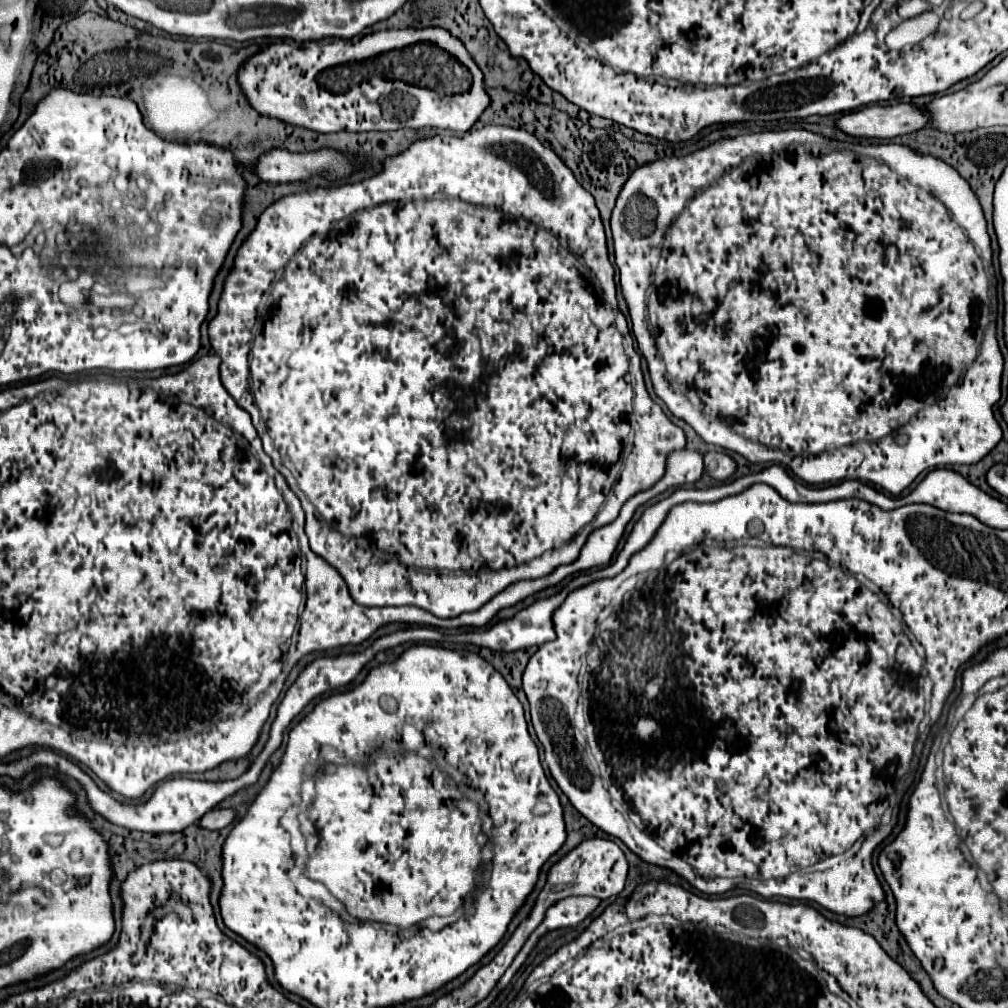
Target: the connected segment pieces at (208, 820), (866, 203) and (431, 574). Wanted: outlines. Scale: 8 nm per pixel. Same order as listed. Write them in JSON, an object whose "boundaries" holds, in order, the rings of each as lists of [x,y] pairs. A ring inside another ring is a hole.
{"boundaries":[[[[213,809],[207,815],[203,815],[203,819],[199,821],[199,827],[215,831],[215,829],[223,829],[233,821],[235,813],[231,809]]],[[[789,129],[789,131],[779,131],[779,133],[759,133],[759,135],[743,135],[743,137],[735,137],[735,139],[721,139],[721,141],[717,141],[717,143],[713,143],[713,145],[709,145],[709,147],[707,147],[707,149],[701,149],[701,151],[695,151],[695,153],[691,153],[691,155],[687,155],[687,157],[667,157],[667,159],[659,159],[659,161],[655,161],[655,163],[649,163],[649,165],[643,165],[643,167],[639,167],[639,169],[637,169],[637,171],[633,171],[633,175],[631,175],[631,177],[629,177],[629,179],[627,179],[627,183],[625,183],[625,185],[623,185],[623,191],[621,191],[621,193],[619,193],[619,199],[617,199],[617,205],[615,205],[615,209],[613,209],[613,215],[611,215],[611,231],[613,231],[613,247],[615,247],[615,263],[617,263],[617,267],[619,267],[619,277],[621,277],[621,289],[623,289],[623,297],[625,297],[625,301],[627,301],[627,305],[628,305],[628,308],[629,308],[629,315],[630,315],[630,318],[631,318],[631,319],[632,319],[632,320],[631,320],[631,322],[632,322],[632,329],[633,329],[633,334],[634,334],[634,335],[635,335],[635,337],[636,337],[636,340],[637,340],[637,345],[638,345],[638,348],[639,348],[639,351],[640,351],[640,352],[641,352],[641,354],[642,354],[642,356],[643,356],[643,357],[645,357],[645,359],[646,359],[646,361],[647,361],[647,365],[648,365],[648,369],[649,369],[649,373],[650,373],[650,378],[651,378],[651,381],[652,381],[652,384],[653,384],[653,387],[655,387],[655,393],[657,393],[657,397],[659,397],[659,399],[661,399],[661,401],[663,401],[663,403],[665,403],[665,405],[667,405],[667,407],[669,407],[669,411],[673,411],[673,413],[675,413],[675,415],[679,415],[679,417],[681,417],[681,419],[683,419],[683,421],[685,421],[685,423],[689,423],[689,425],[691,425],[691,427],[693,427],[693,429],[695,429],[695,431],[697,431],[697,435],[699,435],[699,437],[701,437],[701,439],[703,439],[703,441],[707,441],[707,443],[713,443],[713,445],[719,445],[719,447],[723,447],[723,449],[727,449],[727,451],[735,451],[735,453],[739,453],[739,455],[743,455],[743,457],[745,457],[745,459],[749,459],[749,461],[751,461],[751,463],[783,463],[783,465],[785,465],[785,467],[789,467],[789,469],[791,469],[791,471],[793,471],[793,473],[795,473],[795,475],[797,475],[797,477],[799,477],[799,479],[801,479],[801,481],[805,481],[805,483],[811,483],[811,485],[817,485],[817,483],[837,483],[837,481],[845,481],[845,479],[859,479],[859,481],[863,481],[863,483],[867,483],[867,481],[869,481],[869,483],[875,483],[875,485],[879,485],[879,487],[881,487],[881,489],[885,489],[885,491],[887,491],[887,493],[891,493],[891,495],[899,495],[899,493],[901,493],[901,491],[903,491],[903,489],[907,489],[907,487],[909,487],[909,485],[911,485],[911,483],[913,483],[913,481],[915,481],[915,479],[917,479],[917,475],[919,475],[919,473],[921,473],[921,471],[927,471],[927,469],[933,469],[933,467],[939,467],[939,465],[955,465],[955,463],[969,463],[969,465],[971,465],[971,463],[977,463],[977,461],[981,461],[981,459],[983,459],[983,457],[985,457],[985,455],[987,455],[987,453],[989,453],[989,451],[991,451],[991,449],[993,449],[993,447],[995,447],[995,445],[997,445],[997,443],[999,443],[999,441],[1001,441],[1001,427],[999,427],[999,423],[997,423],[997,421],[995,421],[995,415],[993,415],[993,407],[995,407],[995,405],[997,405],[997,403],[999,403],[999,399],[1001,399],[1001,373],[1003,373],[1003,355],[1001,355],[1001,351],[999,351],[999,345],[997,345],[997,337],[995,337],[995,323],[991,323],[991,325],[989,325],[989,327],[987,327],[987,323],[989,323],[989,281],[987,281],[987,275],[985,275],[985,269],[983,269],[983,263],[981,263],[981,257],[983,257],[983,247],[991,247],[991,241],[989,241],[989,235],[987,235],[987,225],[985,225],[985,217],[983,217],[983,211],[981,211],[981,207],[977,207],[977,197],[975,197],[975,193],[973,193],[973,189],[971,189],[971,187],[969,187],[969,183],[967,183],[967,181],[965,181],[965,179],[963,179],[963,177],[961,177],[961,175],[959,175],[959,173],[957,173],[957,171],[955,171],[955,169],[953,169],[953,167],[951,167],[951,165],[947,165],[947,163],[943,163],[943,161],[935,161],[935,159],[933,159],[933,157],[925,157],[925,155],[917,155],[917,153],[915,153],[915,151],[911,151],[911,149],[909,149],[909,147],[905,147],[905,145],[895,145],[895,143],[889,143],[889,145],[851,145],[851,143],[843,143],[843,145],[841,145],[841,147],[847,147],[847,149],[837,149],[837,147],[831,147],[831,143],[837,143],[837,141],[827,141],[827,139],[823,139],[823,137],[817,137],[817,135],[811,135],[811,133],[807,133],[807,131],[797,131],[797,129]],[[679,215],[687,215],[687,231],[683,231],[683,239],[679,239],[679,243],[675,243],[675,247],[667,247],[667,225],[671,225],[671,223],[675,223],[675,219],[679,219]],[[953,383],[957,383],[957,384],[956,384],[956,385],[955,385],[955,386],[953,386],[953,387],[951,387],[951,388],[949,388],[949,389],[948,389],[948,393],[947,393],[947,391],[946,391],[946,392],[945,392],[945,395],[944,395],[944,396],[942,396],[942,397],[940,397],[940,398],[939,398],[939,401],[938,401],[938,402],[935,402],[935,405],[931,405],[931,407],[927,407],[927,409],[923,409],[923,405],[925,405],[925,399],[927,399],[927,397],[929,397],[929,395],[925,395],[925,393],[935,393],[935,394],[938,394],[938,393],[936,393],[936,391],[935,391],[935,390],[938,390],[938,389],[941,389],[941,388],[942,388],[942,387],[947,387],[947,385],[953,385]]],[[[485,125],[481,129],[467,131],[463,137],[435,135],[435,137],[427,137],[427,139],[417,139],[415,143],[411,143],[411,147],[407,147],[407,151],[401,151],[399,155],[391,155],[391,159],[385,159],[381,173],[377,173],[369,179],[363,179],[357,183],[339,183],[339,185],[331,185],[331,187],[317,187],[313,191],[299,191],[299,193],[285,195],[283,199],[277,199],[261,213],[255,231],[249,235],[249,239],[241,245],[239,253],[237,253],[235,267],[224,283],[217,315],[209,323],[209,339],[211,339],[215,353],[221,357],[221,381],[223,381],[225,389],[233,395],[237,405],[243,407],[253,417],[253,423],[255,423],[255,429],[261,437],[265,453],[273,459],[275,469],[287,479],[291,491],[303,503],[305,533],[309,537],[311,551],[317,553],[319,557],[323,557],[327,563],[331,563],[339,571],[339,575],[345,579],[345,583],[351,591],[351,597],[359,605],[367,605],[367,607],[417,605],[425,611],[431,611],[433,615],[443,617],[443,619],[457,617],[459,611],[463,611],[463,613],[477,611],[479,609],[479,595],[483,595],[483,579],[479,579],[479,575],[499,575],[499,579],[511,579],[511,575],[519,575],[519,571],[527,571],[527,575],[543,577],[543,575],[551,573],[557,565],[531,565],[531,561],[549,553],[549,551],[563,553],[557,557],[559,563],[569,561],[569,559],[575,561],[587,535],[593,529],[613,522],[615,517],[619,515],[619,509],[623,507],[623,503],[629,497],[633,497],[639,491],[649,489],[659,477],[663,477],[667,455],[671,451],[685,447],[685,433],[677,425],[671,423],[671,419],[663,413],[663,409],[645,391],[645,381],[643,381],[643,373],[641,373],[641,356],[633,347],[633,338],[626,317],[617,305],[617,289],[615,289],[615,281],[613,281],[613,267],[609,263],[607,237],[605,237],[599,209],[595,205],[593,195],[577,183],[571,169],[551,149],[541,145],[541,141],[535,135],[527,133],[525,129],[513,129],[513,127],[503,127],[503,125]],[[279,271],[281,271],[281,277],[277,279],[275,287],[271,289],[271,283],[275,281]],[[627,435],[631,435],[631,479],[627,479]],[[569,545],[571,545],[571,557],[565,555],[565,547],[569,547]]]]}

